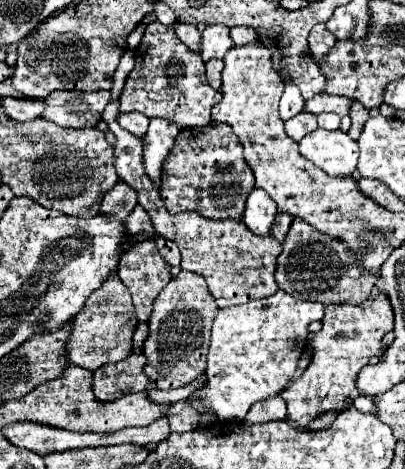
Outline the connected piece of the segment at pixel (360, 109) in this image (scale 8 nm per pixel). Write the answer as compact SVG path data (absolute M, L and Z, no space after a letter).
M352 103L352 113L350 113L350 119L352 119L352 127L350 127L350 135L360 135L362 133L362 129L364 129L364 123L368 121L368 117L370 117L370 113L368 113L368 109L364 109L364 105L360 105L360 103Z

